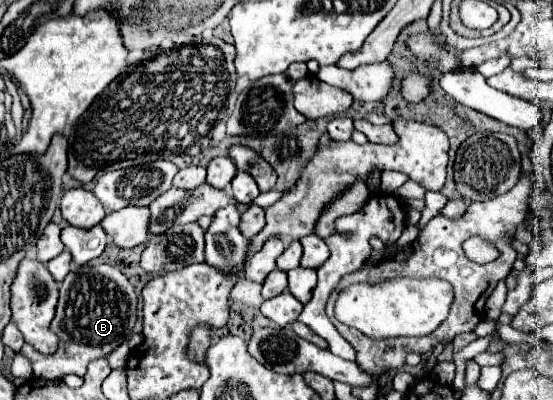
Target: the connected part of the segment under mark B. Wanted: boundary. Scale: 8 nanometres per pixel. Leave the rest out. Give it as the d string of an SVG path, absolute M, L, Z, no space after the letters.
M85 265L75 273L69 273L61 283L57 315L51 323L51 331L59 337L59 351L55 355L41 355L31 345L23 345L21 353L33 365L33 377L55 381L69 373L83 377L87 365L99 357L107 357L123 341L129 339L137 323L137 295L127 279L99 279L99 269Z

